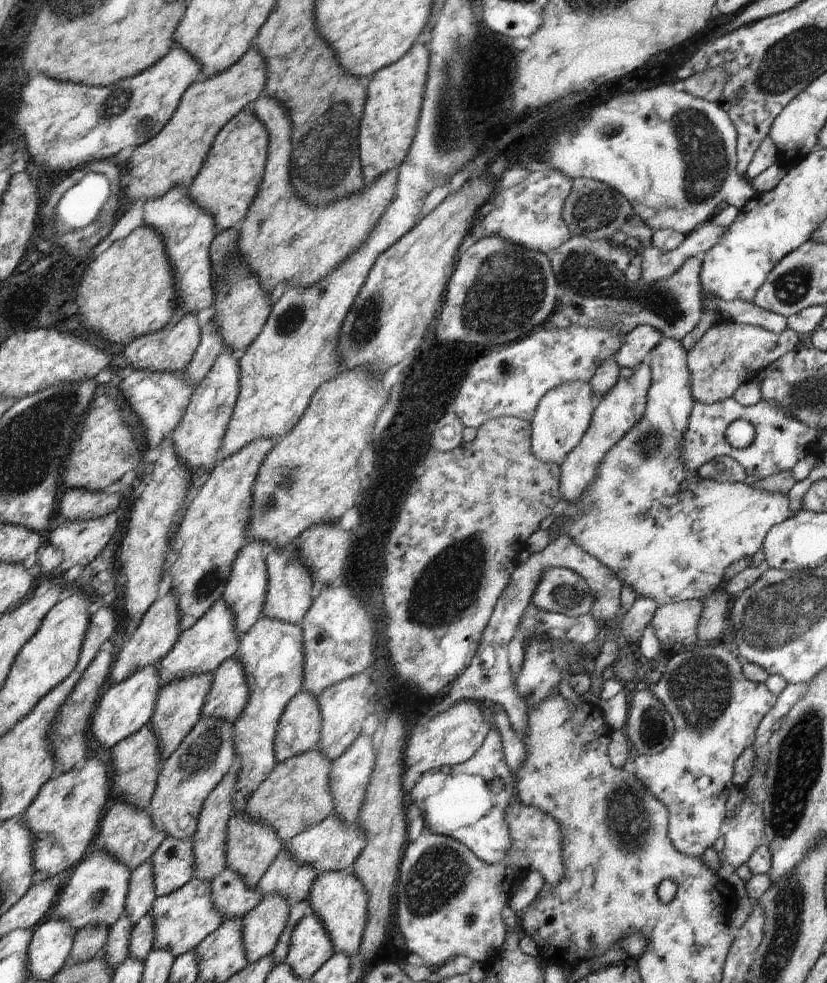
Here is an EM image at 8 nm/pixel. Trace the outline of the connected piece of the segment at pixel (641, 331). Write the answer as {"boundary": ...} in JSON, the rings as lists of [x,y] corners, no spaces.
{"boundary":[[[641,325],[623,337],[622,347],[614,356],[621,368],[634,369],[641,366],[650,352],[662,341],[663,335],[649,325]]]}

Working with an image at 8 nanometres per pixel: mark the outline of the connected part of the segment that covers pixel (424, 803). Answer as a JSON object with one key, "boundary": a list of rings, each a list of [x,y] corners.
{"boundary":[[[494,728],[467,762],[422,774],[406,802],[412,813],[422,815],[425,828],[433,834],[445,835],[464,844],[485,864],[500,865],[512,847],[505,813],[517,799],[515,783],[515,774],[505,760],[501,735]]]}

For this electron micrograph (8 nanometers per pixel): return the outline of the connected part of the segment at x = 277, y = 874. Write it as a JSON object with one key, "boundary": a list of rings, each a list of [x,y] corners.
{"boundary":[[[284,849],[276,856],[276,859],[270,864],[262,879],[258,882],[257,890],[262,893],[279,893],[289,902],[289,920],[284,932],[279,937],[278,945],[272,953],[275,964],[284,963],[286,956],[290,951],[291,935],[298,922],[310,913],[313,913],[312,906],[309,900],[311,889],[313,888],[316,878],[319,876],[320,870],[313,865],[307,863],[299,863],[293,855],[289,855],[289,851]]]}

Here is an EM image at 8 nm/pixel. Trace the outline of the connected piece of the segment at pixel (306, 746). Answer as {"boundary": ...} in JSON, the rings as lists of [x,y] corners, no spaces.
{"boundary":[[[303,689],[286,706],[280,718],[274,749],[276,761],[283,762],[319,745],[322,718],[317,697]]]}

